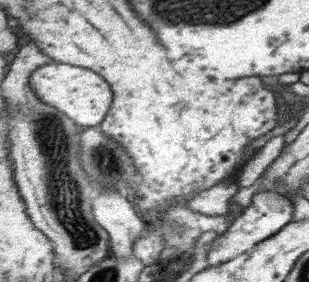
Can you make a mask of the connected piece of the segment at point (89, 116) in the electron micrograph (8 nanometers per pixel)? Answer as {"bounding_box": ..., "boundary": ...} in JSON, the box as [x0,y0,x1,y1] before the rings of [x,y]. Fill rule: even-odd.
{"bounding_box":[31,63,114,127],"boundary":[[[64,63],[46,65],[44,69],[38,69],[32,77],[31,86],[38,91],[36,94],[40,95],[46,103],[58,107],[60,112],[84,127],[100,125],[106,119],[106,115],[112,107],[112,101],[114,101],[114,91],[104,77],[100,77],[98,73],[94,73],[90,69],[64,65]]]}

